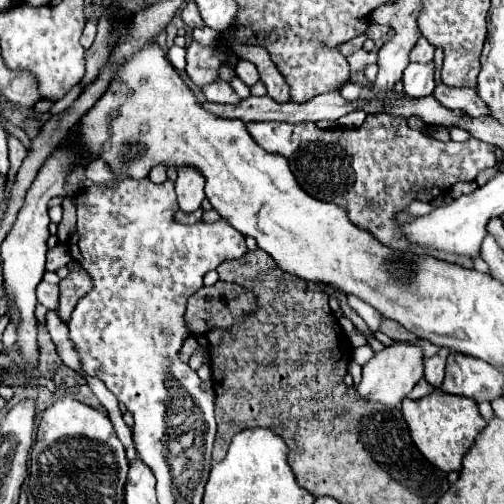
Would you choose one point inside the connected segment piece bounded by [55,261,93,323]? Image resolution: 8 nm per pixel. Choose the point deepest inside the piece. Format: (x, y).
(77, 283)

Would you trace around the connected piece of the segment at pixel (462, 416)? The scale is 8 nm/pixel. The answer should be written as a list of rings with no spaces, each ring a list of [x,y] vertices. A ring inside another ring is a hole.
[[[435,391],[417,401],[405,399],[401,411],[403,411],[405,423],[409,425],[411,439],[417,445],[417,449],[423,453],[423,457],[429,459],[429,463],[433,463],[445,473],[461,471],[461,459],[475,443],[477,433],[481,433],[487,425],[487,421],[481,417],[477,403],[473,399],[445,395],[441,391]]]

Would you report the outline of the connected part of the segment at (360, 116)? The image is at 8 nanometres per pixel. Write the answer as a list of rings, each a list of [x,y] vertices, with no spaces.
[[[355,110],[338,120],[338,125],[340,127],[359,127],[362,125],[364,120],[366,119],[367,114],[362,110]]]

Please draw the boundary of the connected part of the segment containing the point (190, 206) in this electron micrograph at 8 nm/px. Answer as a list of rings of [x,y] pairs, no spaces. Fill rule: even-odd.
[[[181,167],[177,171],[177,181],[175,181],[175,191],[177,191],[177,201],[179,209],[185,213],[191,213],[201,207],[201,201],[205,199],[205,179],[199,175],[197,167]]]

